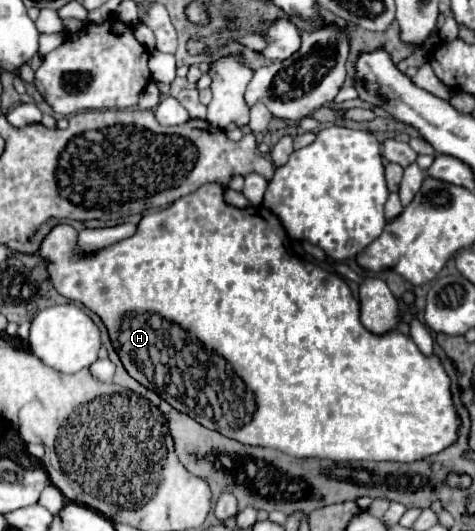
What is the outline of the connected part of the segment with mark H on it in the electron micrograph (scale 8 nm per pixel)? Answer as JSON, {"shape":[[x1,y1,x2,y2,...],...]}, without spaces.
{"shape":[[217,182,203,184,199,190,179,198,169,208,159,212,145,214,133,236,123,238,113,246,105,246,95,254,77,252,77,230,69,224,57,224,41,242,41,248,23,258,27,268,45,266,49,274,49,282,53,288,73,300,91,308,107,326,111,344,115,352,121,356,121,362,131,378,135,378,145,388,169,402,175,410,189,414,193,420,203,424,205,428,217,430,227,438,239,440,251,446,269,446,289,456,299,458,329,458,329,460,395,460,395,462,411,462,423,456,431,456,441,452,457,438,457,412,453,408,451,392,449,392,449,376,445,374,441,362,431,356,423,356,411,336,401,332,389,332,383,336,375,336,363,328,360,321,359,301,353,298,349,286,335,272,327,272,309,260,301,260,293,248,285,228,279,224,277,216,271,210,265,212,261,206,251,208,235,208,225,202,223,186]]}

